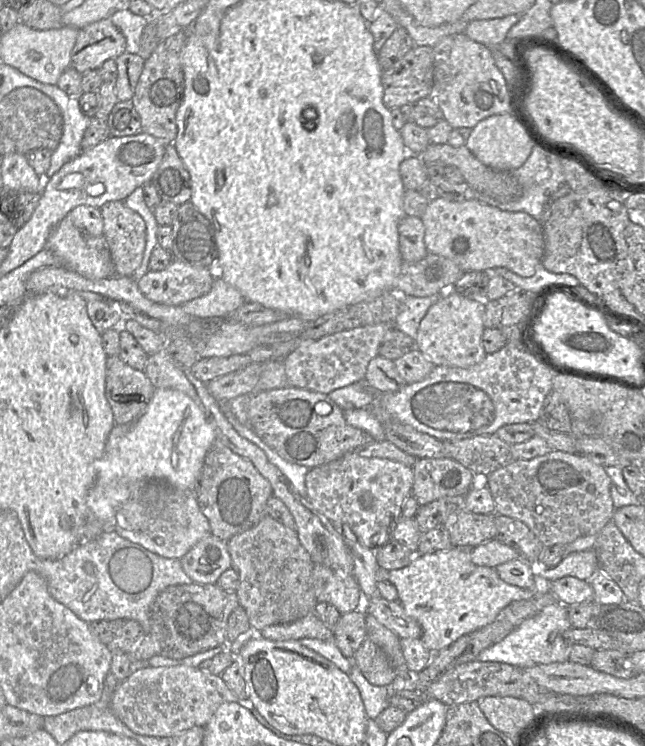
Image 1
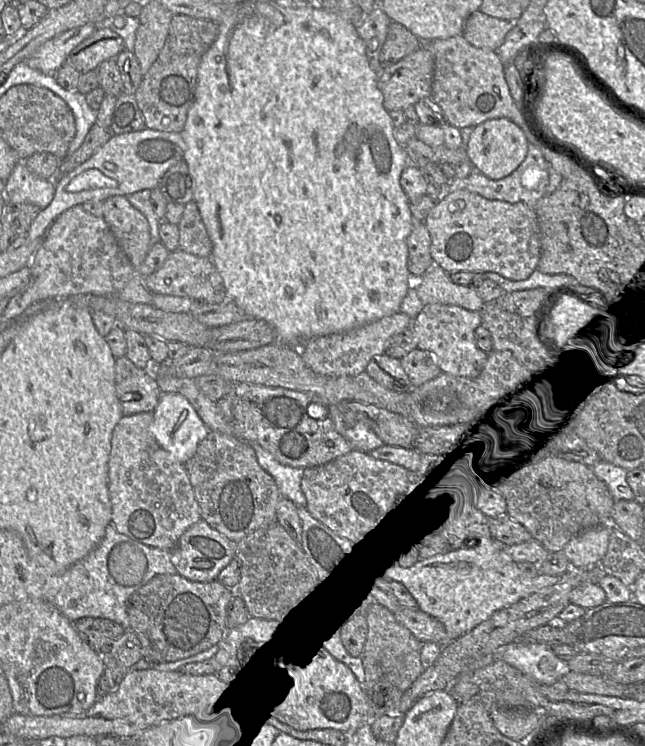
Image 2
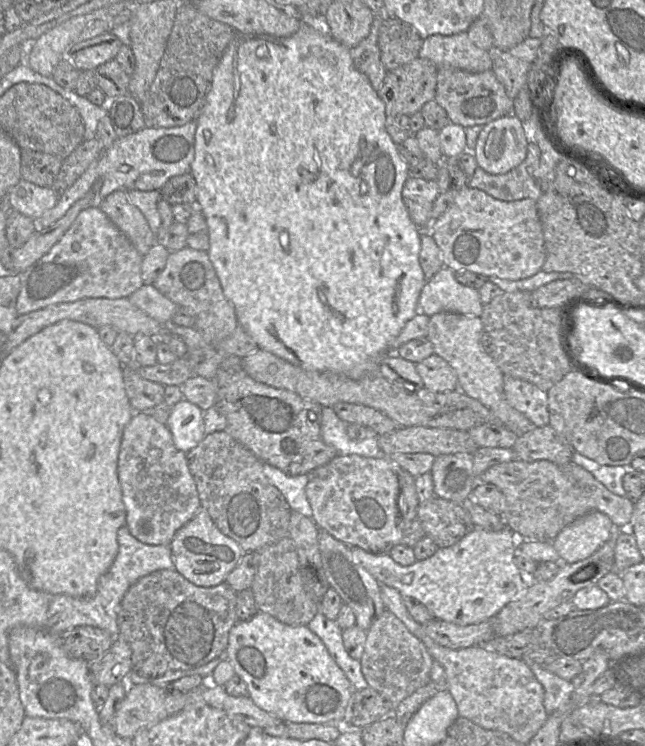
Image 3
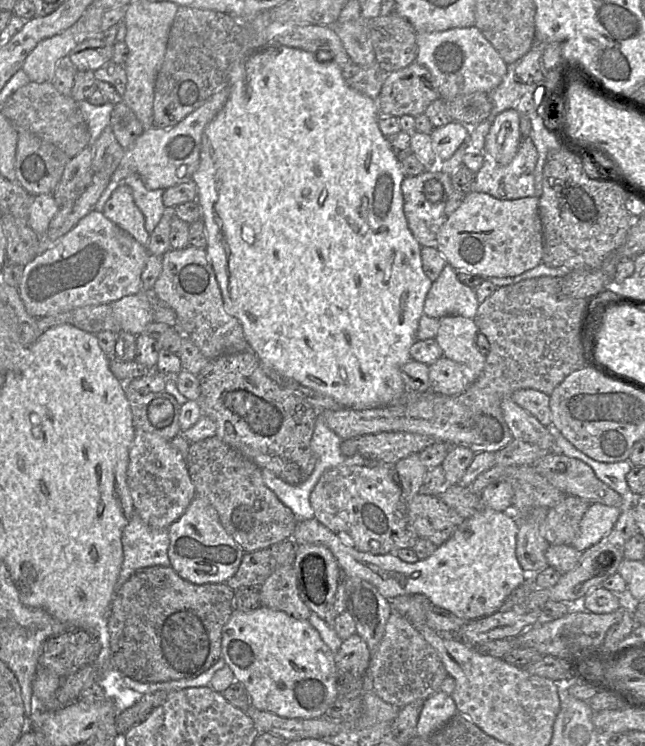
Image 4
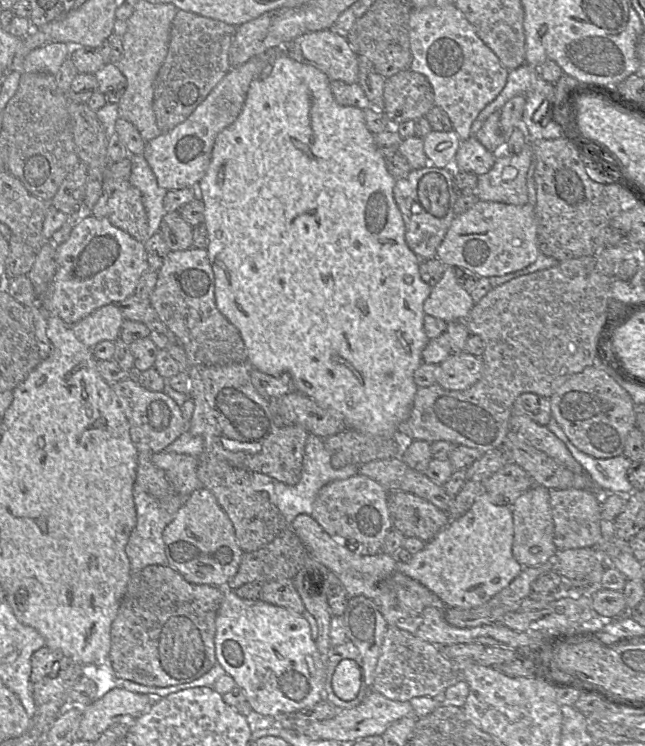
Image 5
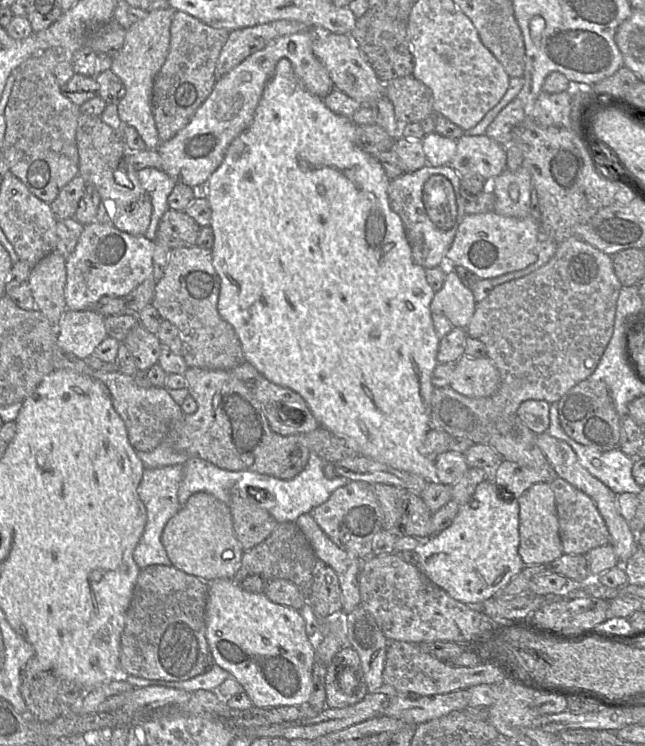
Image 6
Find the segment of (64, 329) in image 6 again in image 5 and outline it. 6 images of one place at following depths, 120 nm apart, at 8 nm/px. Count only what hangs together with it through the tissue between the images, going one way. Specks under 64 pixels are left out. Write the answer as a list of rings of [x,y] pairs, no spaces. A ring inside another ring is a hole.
[[[107,304],[70,326],[75,336],[92,349],[101,341],[119,339],[124,317],[117,304]]]

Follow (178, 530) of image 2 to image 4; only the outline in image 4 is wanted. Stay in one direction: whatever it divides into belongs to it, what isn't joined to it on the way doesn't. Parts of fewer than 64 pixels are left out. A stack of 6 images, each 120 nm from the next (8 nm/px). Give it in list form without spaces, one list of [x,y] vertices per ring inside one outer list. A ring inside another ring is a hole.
[[[135,430],[129,449],[126,472],[134,511],[150,527],[165,528],[176,521],[196,495],[184,456],[170,443],[154,433]]]

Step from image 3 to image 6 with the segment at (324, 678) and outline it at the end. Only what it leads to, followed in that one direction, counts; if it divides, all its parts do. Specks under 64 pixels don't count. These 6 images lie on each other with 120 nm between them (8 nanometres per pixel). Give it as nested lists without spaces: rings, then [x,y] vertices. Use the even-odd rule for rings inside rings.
[[[214,579],[208,584],[206,637],[214,661],[237,680],[258,708],[308,704],[313,690],[312,668],[315,640],[306,634],[305,621],[298,610],[272,602],[263,593],[252,593],[233,579]]]

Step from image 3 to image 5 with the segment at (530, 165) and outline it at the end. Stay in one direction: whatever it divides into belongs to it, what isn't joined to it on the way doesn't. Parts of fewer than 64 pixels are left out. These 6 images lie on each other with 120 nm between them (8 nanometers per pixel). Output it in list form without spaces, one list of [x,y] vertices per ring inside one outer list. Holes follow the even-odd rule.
[[[531,141],[518,154],[495,154],[492,168],[478,176],[475,195],[482,201],[512,205],[528,203],[527,172],[532,162]]]

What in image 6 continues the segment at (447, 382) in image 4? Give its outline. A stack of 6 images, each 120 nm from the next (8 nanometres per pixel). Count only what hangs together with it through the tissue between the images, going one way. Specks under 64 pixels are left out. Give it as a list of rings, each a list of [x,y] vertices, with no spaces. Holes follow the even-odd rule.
[[[461,356],[454,364],[449,387],[471,398],[489,397],[499,387],[499,371],[488,357]]]

